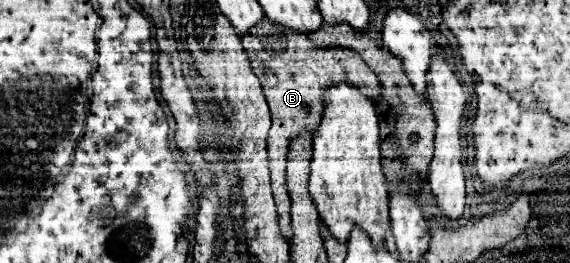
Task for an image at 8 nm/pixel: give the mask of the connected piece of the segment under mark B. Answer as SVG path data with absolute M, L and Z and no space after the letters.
M268 19L260 21L260 27L254 27L250 33L242 37L244 51L248 53L254 65L262 65L264 69L254 69L258 75L270 113L272 127L268 133L268 161L270 161L270 179L272 193L278 211L280 233L286 237L288 245L292 245L292 227L290 227L290 195L286 189L286 155L290 141L300 135L300 131L308 131L314 135L320 125L320 115L324 113L324 87L332 87L332 83L352 83L360 93L378 103L380 83L378 77L368 69L368 65L360 59L360 55L352 49L316 49L310 39L302 33L294 33L290 29L276 23L268 23Z

